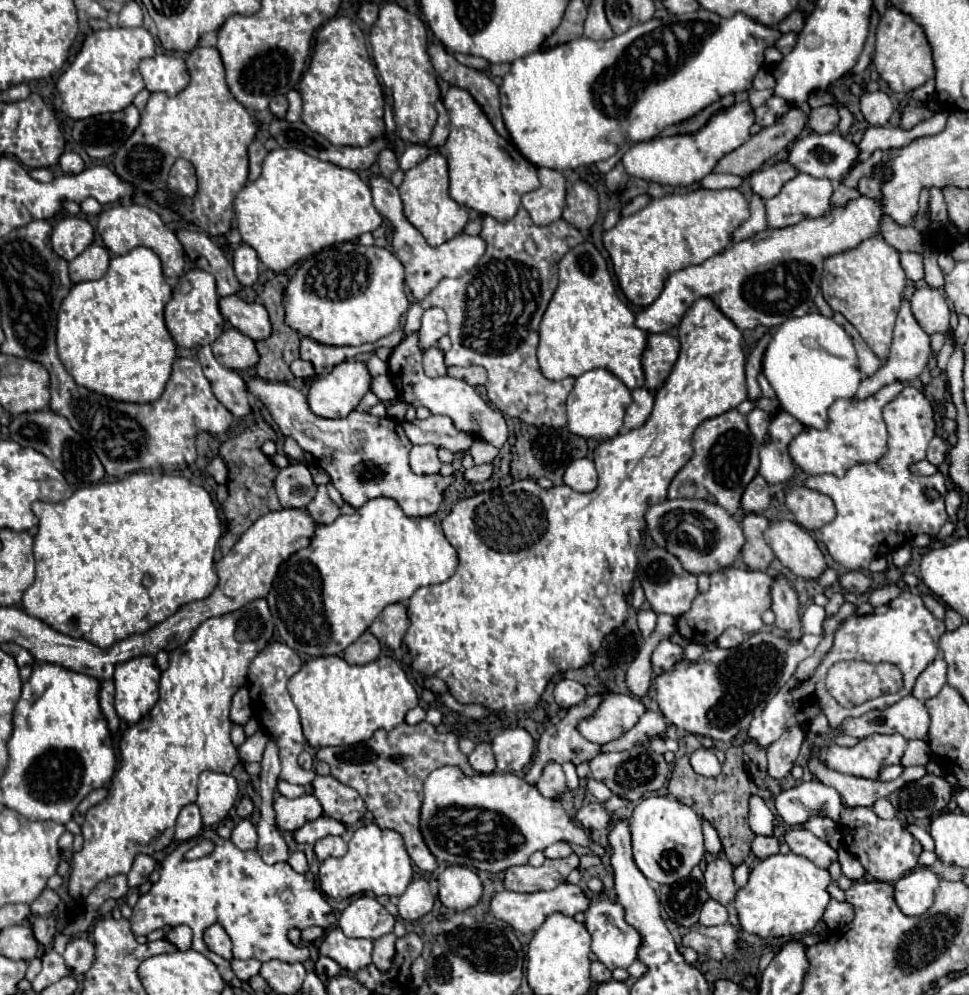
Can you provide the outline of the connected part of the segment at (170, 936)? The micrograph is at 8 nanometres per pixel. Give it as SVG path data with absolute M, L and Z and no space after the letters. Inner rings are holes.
M176 926L166 934L166 940L170 940L178 950L188 950L192 944L192 930L188 926Z

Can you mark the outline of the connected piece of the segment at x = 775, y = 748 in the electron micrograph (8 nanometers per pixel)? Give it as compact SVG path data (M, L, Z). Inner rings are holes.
M790 728L782 734L780 740L768 746L768 774L774 780L782 780L788 776L792 766L798 762L800 746L804 740L804 732L800 728Z

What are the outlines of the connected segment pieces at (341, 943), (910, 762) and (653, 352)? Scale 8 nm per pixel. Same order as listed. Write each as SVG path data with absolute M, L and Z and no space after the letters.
M330 928L324 932L318 952L336 960L340 968L356 974L358 970L366 968L372 960L372 940L362 938L346 938L340 928Z
M910 740L908 748L906 748L904 756L902 756L902 766L906 766L906 768L908 766L916 766L916 764L926 766L928 760L930 760L928 744L924 740Z
M650 334L646 350L642 354L642 368L646 374L646 386L656 390L664 384L680 352L680 342L670 334Z

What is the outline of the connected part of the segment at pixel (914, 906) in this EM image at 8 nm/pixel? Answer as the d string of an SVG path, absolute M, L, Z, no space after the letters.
M916 866L894 884L894 900L906 916L924 914L934 900L940 878L926 866Z

